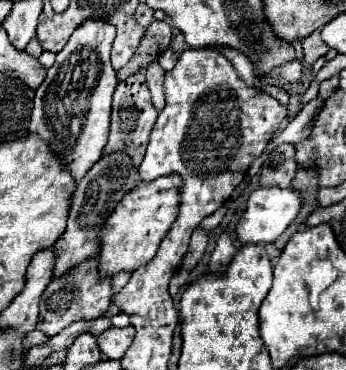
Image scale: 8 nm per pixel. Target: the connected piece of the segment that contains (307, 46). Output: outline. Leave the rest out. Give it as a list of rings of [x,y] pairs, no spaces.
[[[314,32],[312,36],[302,40],[302,52],[304,52],[304,60],[308,66],[314,66],[314,62],[322,56],[326,56],[328,46],[320,40],[320,32]]]

